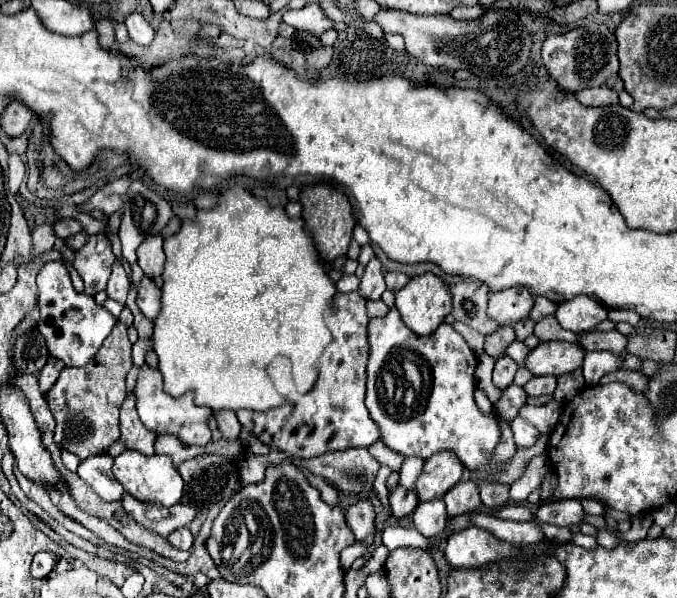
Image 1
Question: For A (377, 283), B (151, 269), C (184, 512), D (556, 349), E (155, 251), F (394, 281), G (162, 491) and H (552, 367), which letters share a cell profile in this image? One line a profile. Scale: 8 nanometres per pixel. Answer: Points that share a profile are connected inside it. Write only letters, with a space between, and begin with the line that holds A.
A
B E
C
D H
F
G

